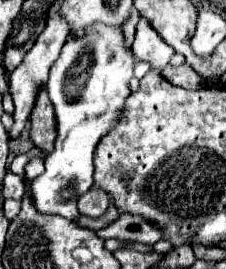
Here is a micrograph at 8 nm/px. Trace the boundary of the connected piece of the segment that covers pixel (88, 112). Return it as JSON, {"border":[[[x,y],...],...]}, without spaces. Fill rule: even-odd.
{"border":[[[94,24],[84,38],[68,38],[60,58],[50,68],[46,84],[48,98],[56,112],[56,144],[46,156],[46,172],[30,182],[32,198],[42,214],[60,214],[74,220],[78,214],[78,198],[92,188],[94,150],[104,134],[118,126],[124,100],[130,94],[130,78],[134,54],[124,48],[120,28]]]}

